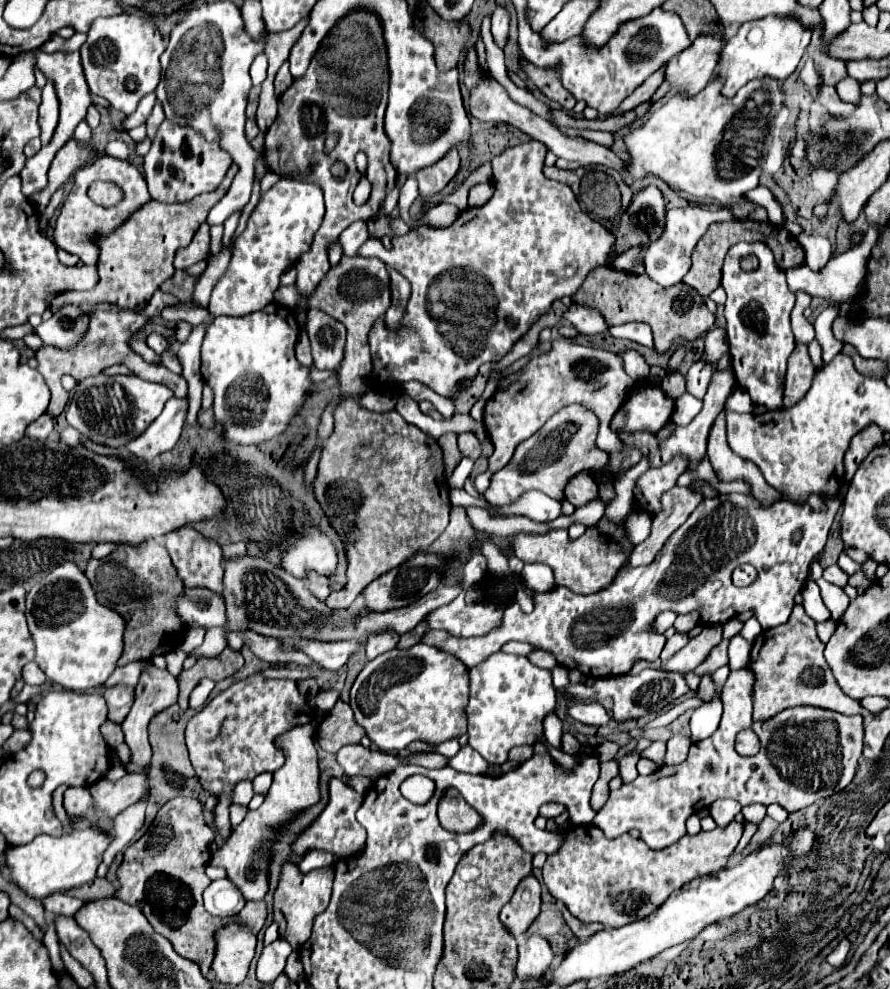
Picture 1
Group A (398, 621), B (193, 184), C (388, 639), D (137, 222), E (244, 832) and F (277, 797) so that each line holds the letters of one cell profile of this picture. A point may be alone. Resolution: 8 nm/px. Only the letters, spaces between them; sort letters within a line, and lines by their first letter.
A
B
C
D
E F

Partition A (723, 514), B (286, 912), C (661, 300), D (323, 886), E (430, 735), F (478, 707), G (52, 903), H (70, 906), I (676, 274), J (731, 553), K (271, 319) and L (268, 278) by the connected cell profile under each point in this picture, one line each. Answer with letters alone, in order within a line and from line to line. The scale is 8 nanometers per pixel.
A J
B D
C
E
F
G H
I
K
L

